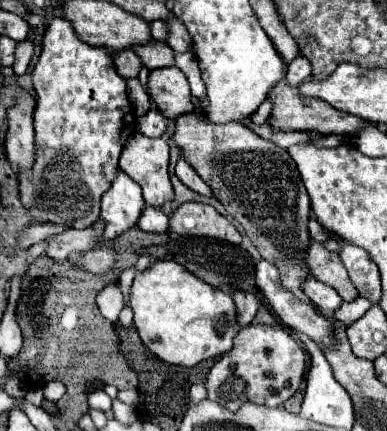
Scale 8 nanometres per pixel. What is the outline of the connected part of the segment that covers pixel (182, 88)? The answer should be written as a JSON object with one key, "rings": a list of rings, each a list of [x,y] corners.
{"rings":[[[176,66],[150,70],[148,90],[156,108],[168,118],[178,118],[194,110],[186,74]]]}

